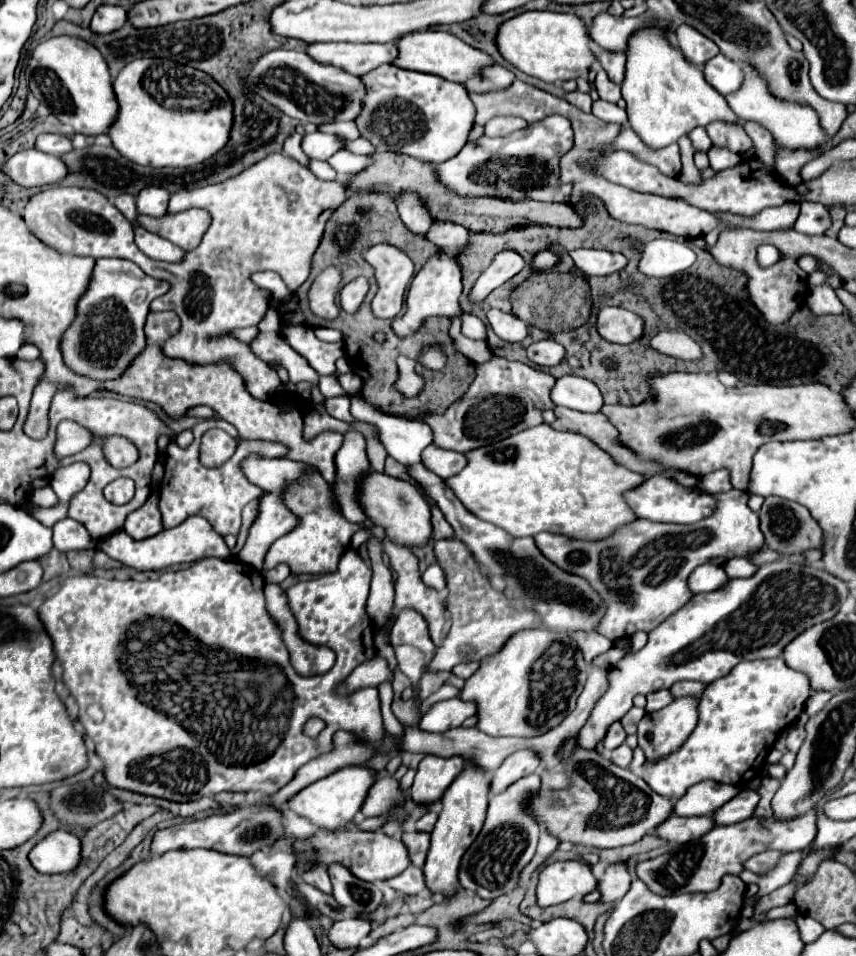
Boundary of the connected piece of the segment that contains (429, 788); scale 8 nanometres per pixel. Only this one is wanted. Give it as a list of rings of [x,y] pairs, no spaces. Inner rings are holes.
[[[433,754],[425,756],[417,766],[417,776],[411,786],[411,800],[425,804],[437,802],[461,770],[463,770],[461,756],[451,758]]]

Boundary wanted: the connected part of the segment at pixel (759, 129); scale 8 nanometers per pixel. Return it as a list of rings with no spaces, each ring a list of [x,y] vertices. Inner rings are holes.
[[[753,120],[746,121],[743,127],[753,142],[755,156],[759,158],[770,171],[775,172],[774,142],[770,132]]]

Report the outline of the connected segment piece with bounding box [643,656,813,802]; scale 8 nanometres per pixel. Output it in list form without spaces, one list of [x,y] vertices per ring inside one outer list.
[[[781,656],[737,664],[727,676],[711,682],[707,686],[707,692],[703,692],[699,702],[699,722],[691,736],[683,742],[683,746],[677,752],[671,752],[671,756],[661,756],[655,762],[643,764],[643,780],[657,794],[671,802],[681,798],[689,786],[703,780],[747,786],[751,780],[763,774],[765,758],[773,742],[787,726],[791,726],[797,720],[812,692],[807,676],[803,676],[803,672],[795,672],[793,668],[789,668]]]

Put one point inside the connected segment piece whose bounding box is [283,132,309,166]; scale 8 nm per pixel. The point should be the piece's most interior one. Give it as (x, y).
(292, 148)

